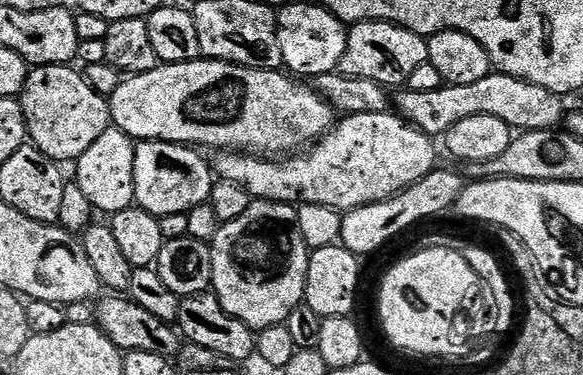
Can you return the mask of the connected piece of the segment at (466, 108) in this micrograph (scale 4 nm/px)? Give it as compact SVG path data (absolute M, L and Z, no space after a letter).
M492 71L478 83L452 86L443 84L434 91L410 91L405 88L394 97L394 109L409 125L433 139L443 138L445 133L470 115L495 115L513 131L526 129L555 129L565 120L566 108L561 94L551 93L546 87L511 77L509 73Z

